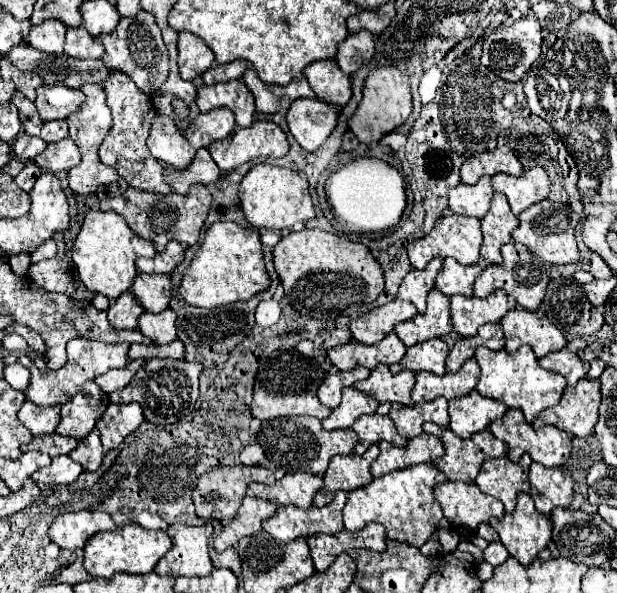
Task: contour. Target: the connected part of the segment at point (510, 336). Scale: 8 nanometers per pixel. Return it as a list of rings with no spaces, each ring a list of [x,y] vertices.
[[[512,309],[502,319],[506,335],[506,351],[514,353],[520,345],[530,345],[540,359],[552,351],[560,351],[566,345],[564,335],[542,313],[526,309]]]

